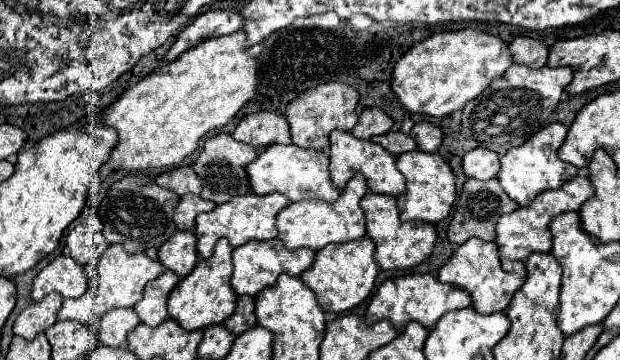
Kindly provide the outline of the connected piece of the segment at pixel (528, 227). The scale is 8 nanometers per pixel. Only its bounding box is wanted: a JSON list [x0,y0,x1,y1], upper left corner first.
[496,175,594,271]

